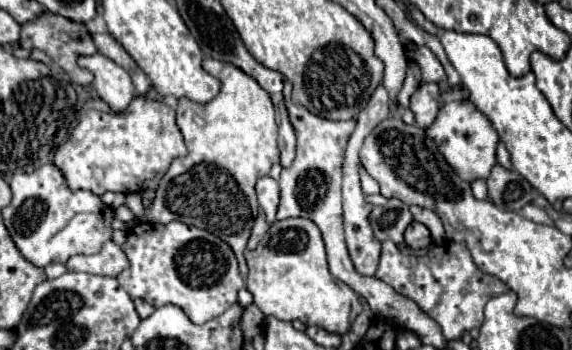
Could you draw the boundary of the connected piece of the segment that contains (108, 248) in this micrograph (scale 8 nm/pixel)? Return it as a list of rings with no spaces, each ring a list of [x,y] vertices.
[[[107,241],[99,253],[75,255],[65,263],[65,267],[67,271],[73,271],[73,273],[117,277],[127,267],[127,257],[119,245],[115,245],[113,241]]]

